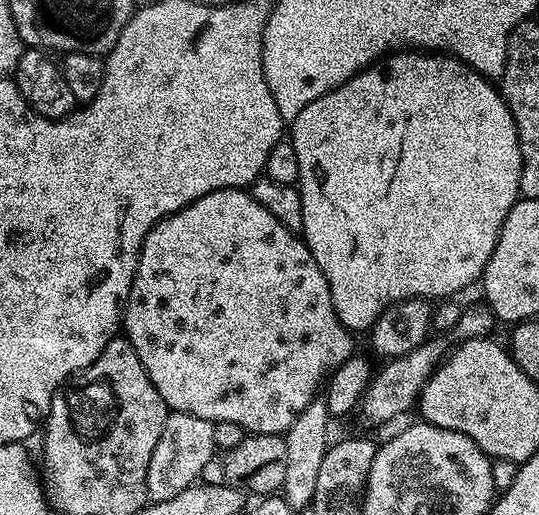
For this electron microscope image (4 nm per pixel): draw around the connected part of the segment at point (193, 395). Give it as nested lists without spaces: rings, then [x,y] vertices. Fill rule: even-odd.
[[[245,189],[207,193],[175,214],[160,219],[150,229],[141,246],[135,277],[129,290],[129,300],[125,303],[123,331],[135,353],[139,353],[139,361],[143,361],[147,377],[151,377],[151,385],[155,385],[159,397],[163,397],[170,412],[203,417],[213,423],[235,421],[235,425],[255,435],[284,436],[285,430],[292,425],[295,417],[303,413],[303,409],[307,409],[312,399],[318,398],[331,372],[343,361],[347,361],[355,351],[354,336],[349,328],[339,321],[331,301],[327,277],[323,277],[323,269],[315,265],[315,257],[311,257],[304,238],[288,231],[275,217],[271,217],[271,213],[267,213],[267,209],[263,209],[263,205],[259,205],[259,201],[255,201],[252,194]]]

